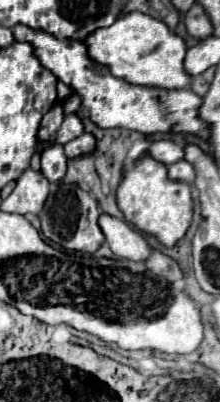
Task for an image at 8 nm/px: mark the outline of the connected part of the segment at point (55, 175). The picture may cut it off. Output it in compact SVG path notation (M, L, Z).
M52 142L48 148L42 150L42 174L48 178L48 182L58 182L66 174L66 154L62 144Z

